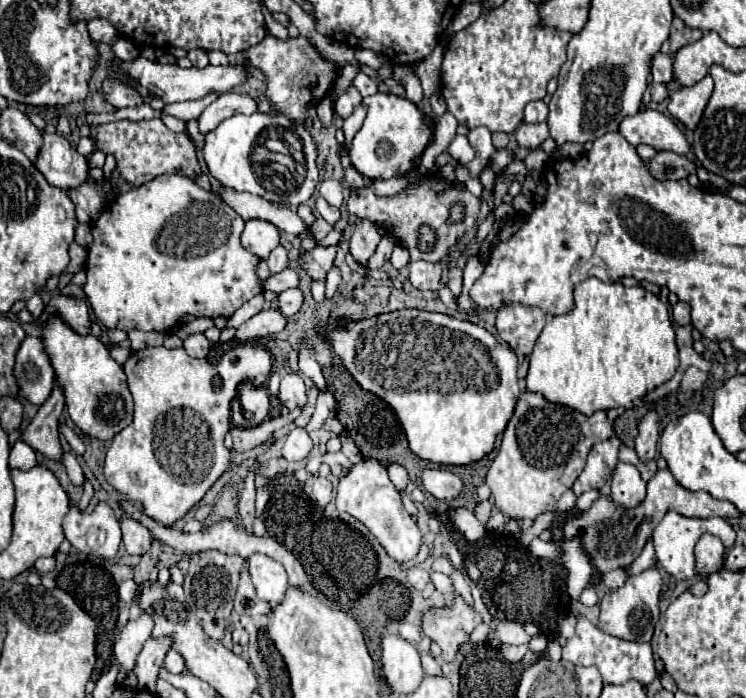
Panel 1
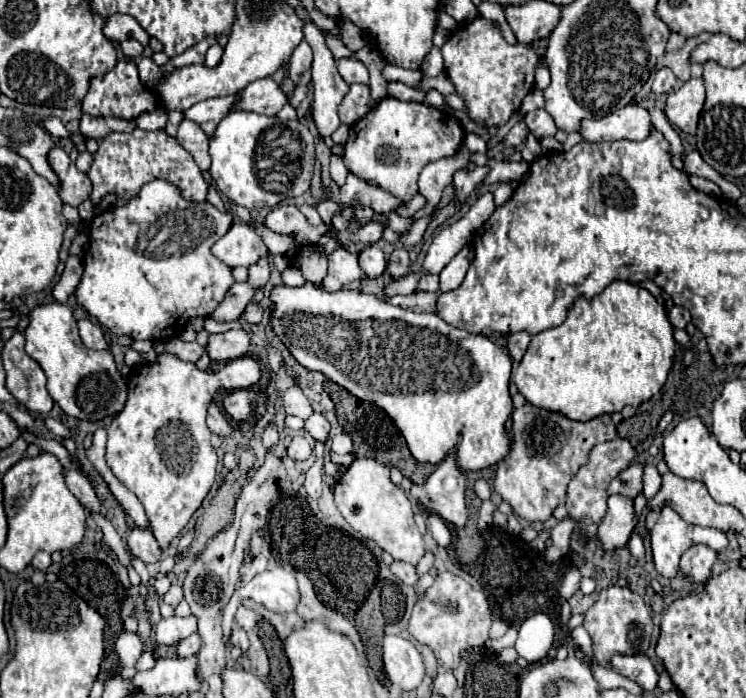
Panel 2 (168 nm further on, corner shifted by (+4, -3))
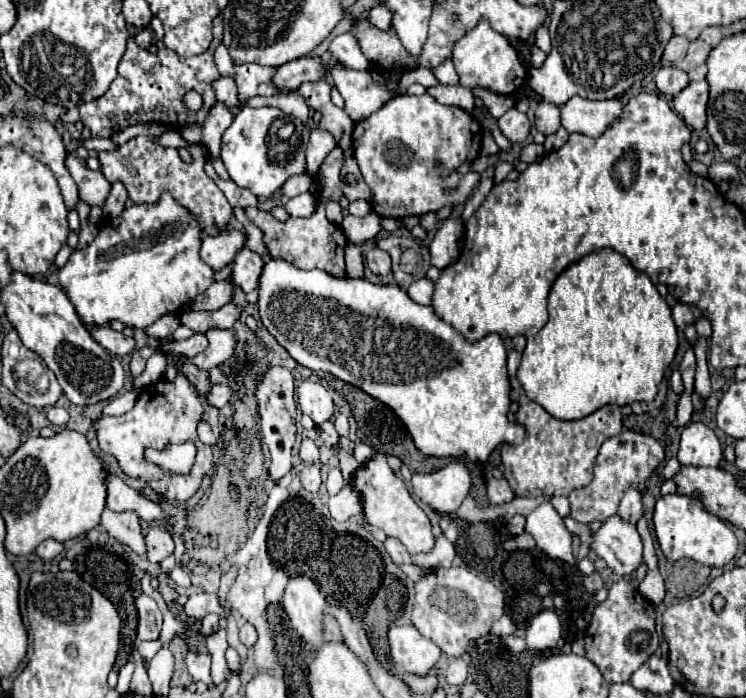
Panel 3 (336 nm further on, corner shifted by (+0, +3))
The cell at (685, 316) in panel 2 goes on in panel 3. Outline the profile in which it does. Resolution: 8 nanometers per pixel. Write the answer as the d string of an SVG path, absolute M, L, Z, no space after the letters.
M676 304L676 306L672 308L672 318L674 318L678 330L684 330L688 324L694 322L692 310L690 310L690 306L686 306L686 304Z

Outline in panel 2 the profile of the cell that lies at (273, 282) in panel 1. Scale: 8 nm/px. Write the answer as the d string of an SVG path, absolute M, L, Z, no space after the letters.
M236 282L230 286L230 292L226 292L222 304L210 314L216 322L228 322L228 320L238 320L240 314L244 312L244 306L252 300L254 288L248 282Z

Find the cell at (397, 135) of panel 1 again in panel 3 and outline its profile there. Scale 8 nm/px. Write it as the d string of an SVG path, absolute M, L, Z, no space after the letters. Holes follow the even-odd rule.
M398 94L372 116L356 122L352 132L354 158L372 190L372 210L396 220L438 212L446 204L464 204L480 176L476 172L458 174L456 168L478 158L480 142L482 126L472 114L438 104L428 94ZM436 158L440 166L434 166Z

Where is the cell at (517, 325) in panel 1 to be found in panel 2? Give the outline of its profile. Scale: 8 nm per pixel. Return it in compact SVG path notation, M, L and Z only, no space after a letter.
M516 332L516 334L510 334L508 336L508 352L512 356L512 360L520 362L526 348L528 348L528 342L530 342L530 334L528 332Z

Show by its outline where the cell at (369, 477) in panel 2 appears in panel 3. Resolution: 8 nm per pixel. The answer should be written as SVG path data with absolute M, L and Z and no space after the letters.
M376 452L368 462L364 462L352 476L352 486L362 498L364 518L374 528L380 528L386 532L386 536L400 540L410 554L430 552L434 548L434 536L430 530L430 520L424 514L424 510L414 502L410 496L404 480L396 476L382 452Z

